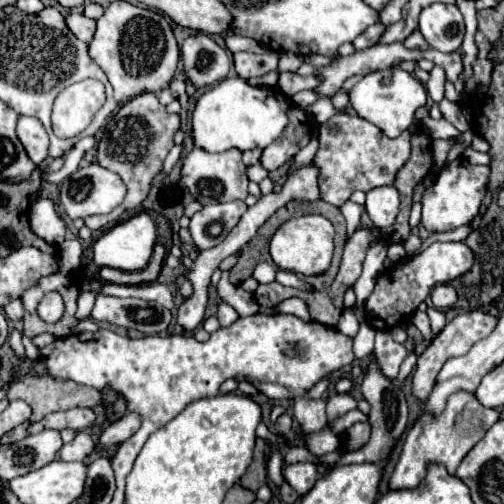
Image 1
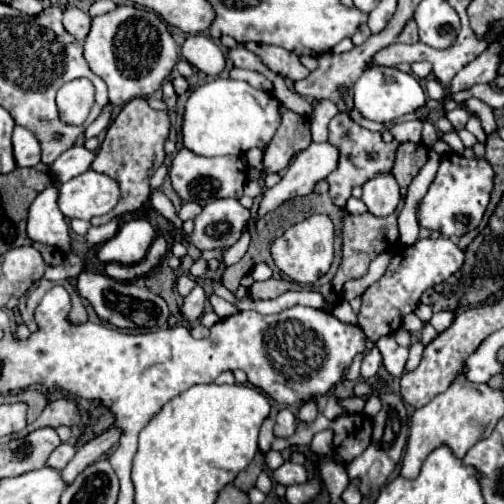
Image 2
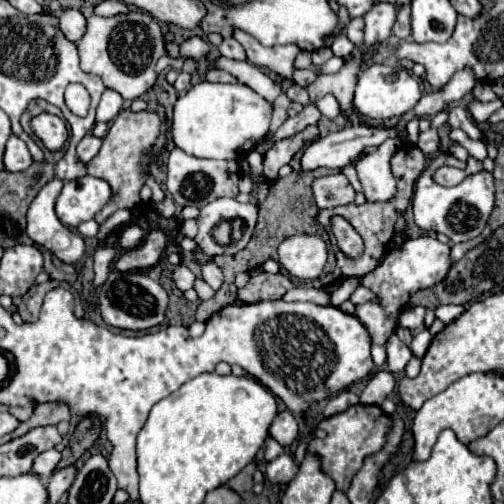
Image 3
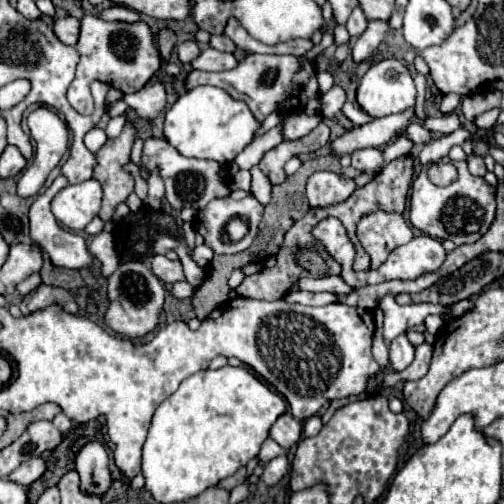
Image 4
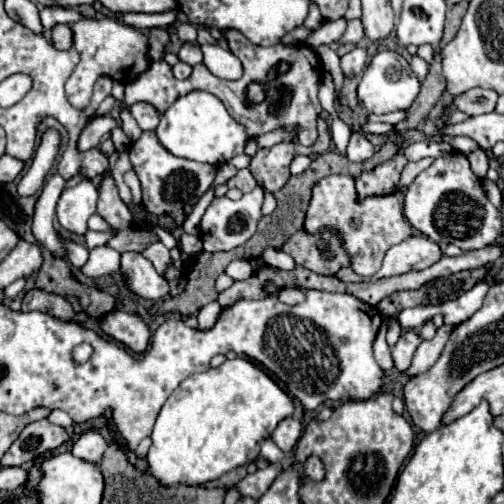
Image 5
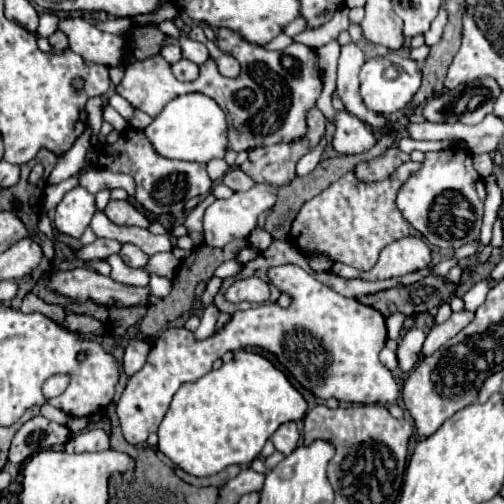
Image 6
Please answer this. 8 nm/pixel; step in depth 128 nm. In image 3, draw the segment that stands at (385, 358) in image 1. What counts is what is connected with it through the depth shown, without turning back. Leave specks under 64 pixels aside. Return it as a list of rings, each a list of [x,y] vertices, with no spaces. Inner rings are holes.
[[[396,334],[390,336],[390,340],[388,340],[388,344],[386,344],[386,352],[388,352],[386,364],[388,364],[388,370],[390,370],[390,372],[402,372],[402,370],[406,368],[408,360],[412,358],[410,348],[408,348]]]

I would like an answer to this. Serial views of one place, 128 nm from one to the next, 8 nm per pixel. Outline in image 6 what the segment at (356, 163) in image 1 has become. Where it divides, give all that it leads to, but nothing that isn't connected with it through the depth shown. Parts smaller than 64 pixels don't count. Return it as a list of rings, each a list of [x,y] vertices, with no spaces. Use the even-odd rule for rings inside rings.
[[[404,162],[396,172],[382,182],[362,182],[354,172],[346,172],[312,200],[304,202],[290,228],[290,242],[304,256],[326,256],[332,262],[368,270],[376,264],[378,254],[392,240],[410,236],[410,224],[396,208],[396,192],[416,172],[420,164]]]

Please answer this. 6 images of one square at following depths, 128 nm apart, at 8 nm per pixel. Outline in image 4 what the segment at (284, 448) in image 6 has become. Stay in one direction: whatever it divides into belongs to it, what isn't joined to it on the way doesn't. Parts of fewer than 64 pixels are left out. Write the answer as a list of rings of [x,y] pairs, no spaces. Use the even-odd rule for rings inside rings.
[[[290,412],[282,414],[270,428],[270,438],[274,438],[286,450],[290,450],[294,444],[298,444],[300,436],[302,436],[302,422],[296,420]]]

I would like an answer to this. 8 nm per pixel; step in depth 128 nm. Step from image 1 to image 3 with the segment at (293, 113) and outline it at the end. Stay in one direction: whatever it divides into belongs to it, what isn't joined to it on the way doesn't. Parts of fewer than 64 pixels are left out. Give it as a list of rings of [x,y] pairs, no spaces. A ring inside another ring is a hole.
[[[308,126],[304,132],[298,132],[296,136],[282,140],[280,144],[274,144],[266,154],[264,154],[264,176],[266,180],[276,180],[278,178],[278,170],[288,164],[292,160],[292,156],[306,148],[308,144],[312,144],[316,138],[320,136],[318,126]]]

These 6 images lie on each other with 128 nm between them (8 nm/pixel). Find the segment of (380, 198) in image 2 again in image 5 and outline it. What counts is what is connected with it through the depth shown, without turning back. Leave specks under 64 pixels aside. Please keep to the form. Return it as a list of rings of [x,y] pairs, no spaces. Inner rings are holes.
[[[352,130],[352,136],[350,136],[348,148],[346,148],[346,156],[352,162],[360,162],[360,160],[370,158],[374,152],[376,152],[376,148],[370,144],[370,140],[366,138],[364,132],[362,130]]]

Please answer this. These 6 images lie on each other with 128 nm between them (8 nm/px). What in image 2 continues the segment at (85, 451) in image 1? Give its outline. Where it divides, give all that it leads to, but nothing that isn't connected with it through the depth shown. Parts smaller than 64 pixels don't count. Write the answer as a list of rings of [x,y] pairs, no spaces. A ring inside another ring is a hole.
[[[60,444],[60,446],[48,456],[46,466],[54,468],[54,470],[60,470],[60,468],[64,468],[64,464],[68,464],[68,460],[72,460],[74,452],[76,452],[76,448],[74,448],[72,444]]]

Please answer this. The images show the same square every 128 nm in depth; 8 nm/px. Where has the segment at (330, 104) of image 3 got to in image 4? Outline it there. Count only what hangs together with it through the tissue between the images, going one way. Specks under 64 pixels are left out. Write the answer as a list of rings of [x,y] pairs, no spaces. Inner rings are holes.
[[[346,102],[346,104],[342,106],[342,112],[344,112],[352,122],[356,122],[356,124],[368,124],[368,122],[372,120],[370,114],[366,114],[360,106],[350,104],[350,102]]]

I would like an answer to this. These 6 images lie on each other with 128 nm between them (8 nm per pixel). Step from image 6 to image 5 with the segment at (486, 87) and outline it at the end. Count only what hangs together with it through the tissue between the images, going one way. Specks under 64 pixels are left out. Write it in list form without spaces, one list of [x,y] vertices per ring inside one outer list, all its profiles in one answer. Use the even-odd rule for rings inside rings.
[[[470,88],[468,92],[460,94],[454,98],[454,108],[464,112],[466,116],[474,116],[474,114],[486,114],[492,112],[496,106],[496,98],[498,94],[492,90],[484,90],[484,88]]]

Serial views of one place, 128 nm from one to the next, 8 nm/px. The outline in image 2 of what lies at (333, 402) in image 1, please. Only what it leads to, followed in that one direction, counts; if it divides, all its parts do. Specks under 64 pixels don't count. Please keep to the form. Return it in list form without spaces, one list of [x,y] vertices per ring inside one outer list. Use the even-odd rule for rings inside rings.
[[[350,396],[350,398],[340,400],[340,404],[342,404],[342,408],[344,408],[346,412],[362,412],[366,400],[364,400],[364,398],[358,398],[358,396]]]

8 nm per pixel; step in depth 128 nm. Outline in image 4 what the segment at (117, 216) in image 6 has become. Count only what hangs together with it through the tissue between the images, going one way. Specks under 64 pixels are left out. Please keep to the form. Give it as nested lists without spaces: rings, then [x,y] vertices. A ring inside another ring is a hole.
[[[126,124],[122,134],[114,140],[108,140],[98,152],[96,152],[96,168],[94,178],[102,184],[104,198],[100,208],[100,218],[104,222],[110,222],[114,216],[114,210],[120,202],[128,198],[128,194],[134,190],[134,178],[122,170],[122,164],[130,160],[130,148],[136,138],[136,130],[132,124]]]

